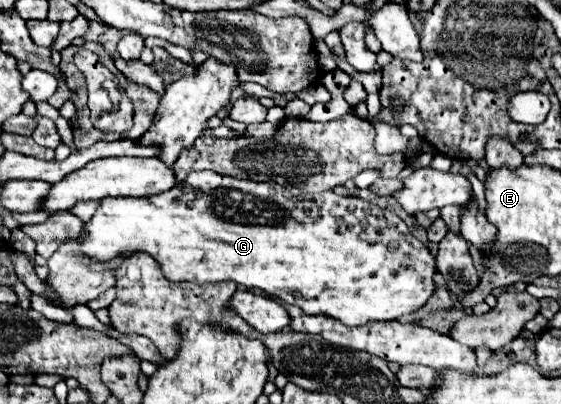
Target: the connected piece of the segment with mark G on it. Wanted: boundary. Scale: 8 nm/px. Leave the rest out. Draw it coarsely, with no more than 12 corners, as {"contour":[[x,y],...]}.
{"contour":[[193,171],[103,197],[81,251],[149,253],[347,327],[421,309],[381,207]]}

